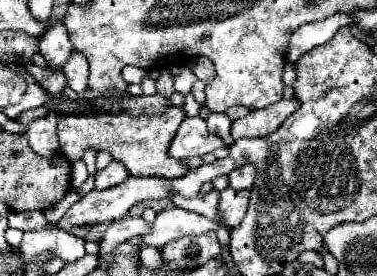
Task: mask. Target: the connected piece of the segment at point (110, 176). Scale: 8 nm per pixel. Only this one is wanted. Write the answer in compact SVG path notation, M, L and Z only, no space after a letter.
M111 161L109 167L97 171L97 175L95 175L95 189L109 189L109 187L115 187L115 185L123 183L125 179L127 179L125 167L121 167L121 163Z

